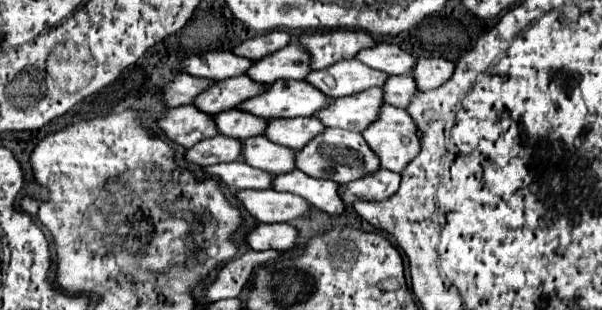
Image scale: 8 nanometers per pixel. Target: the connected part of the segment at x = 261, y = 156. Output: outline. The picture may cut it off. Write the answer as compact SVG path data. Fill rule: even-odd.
M258 135L258 137L250 137L242 141L242 157L244 163L248 163L250 167L262 169L270 175L280 175L286 171L294 171L294 149L288 147L280 147L272 141L268 141L266 137Z

